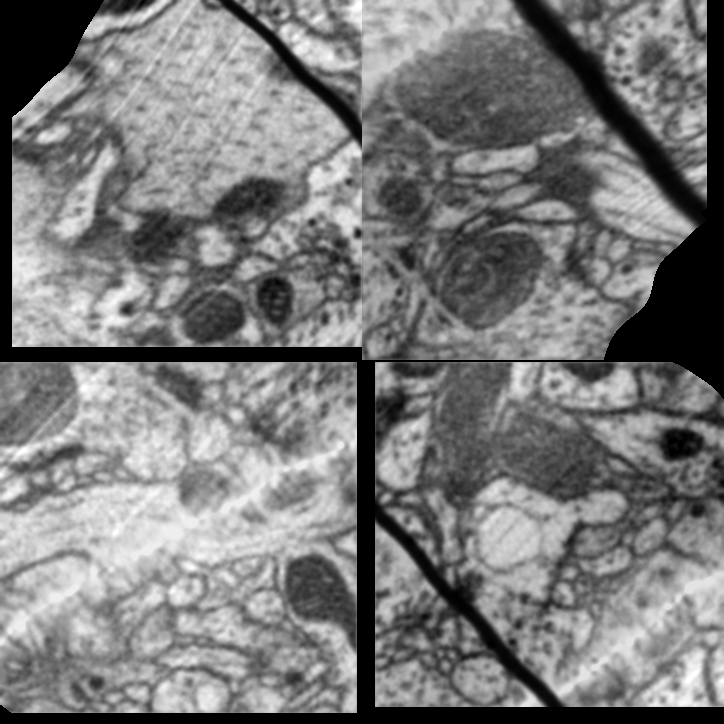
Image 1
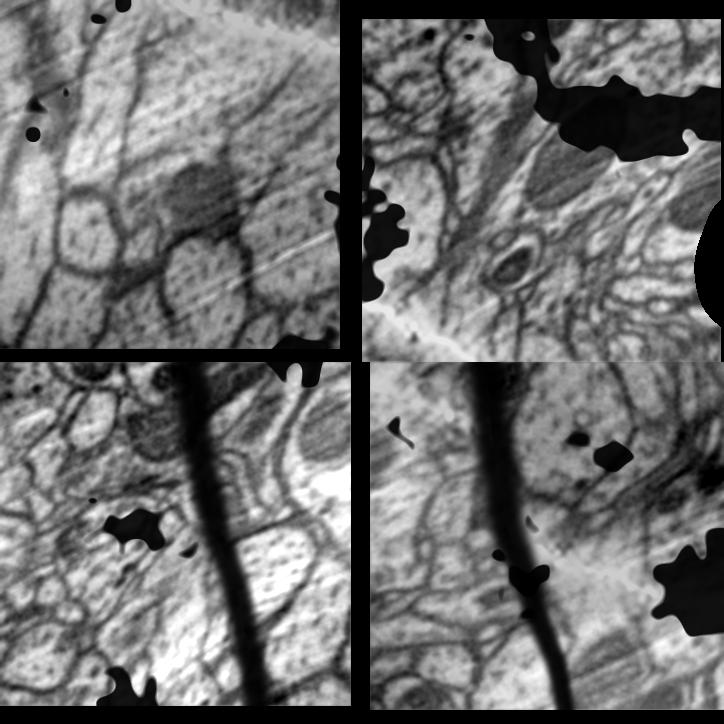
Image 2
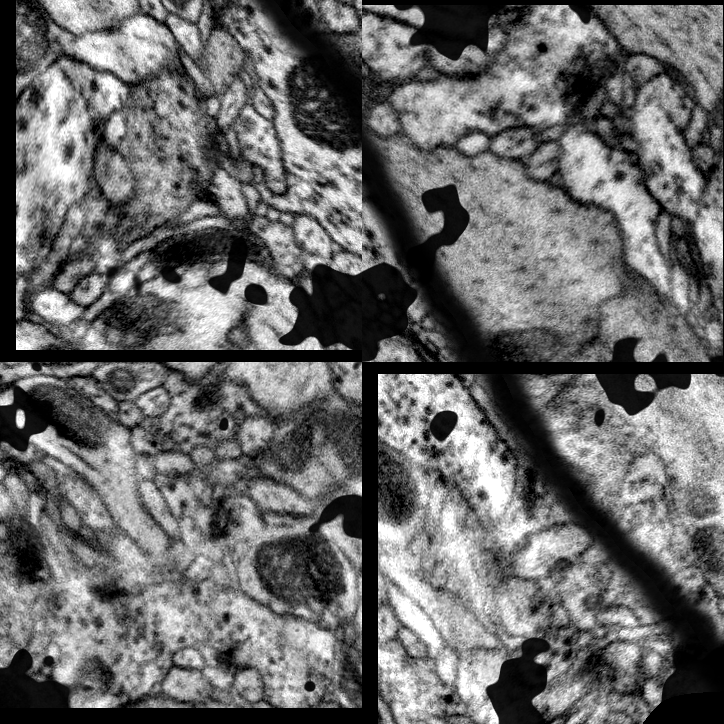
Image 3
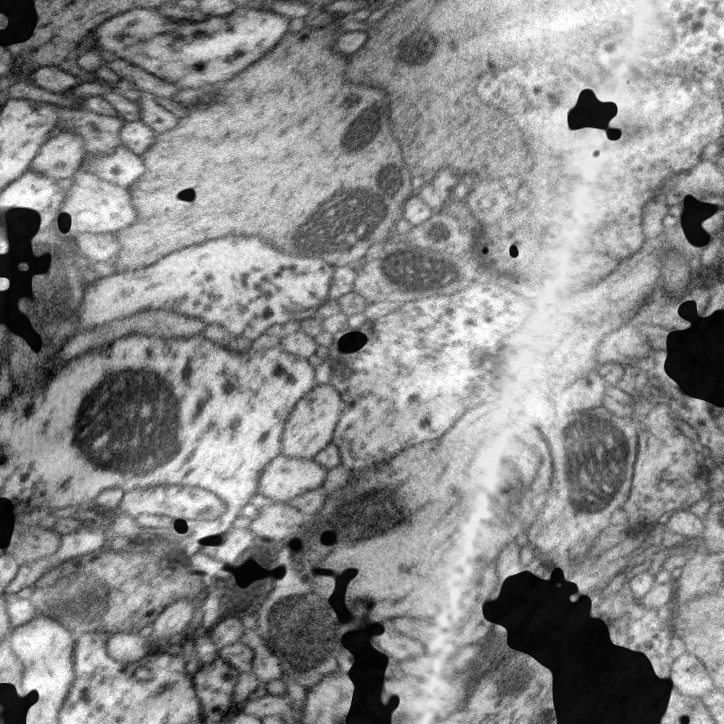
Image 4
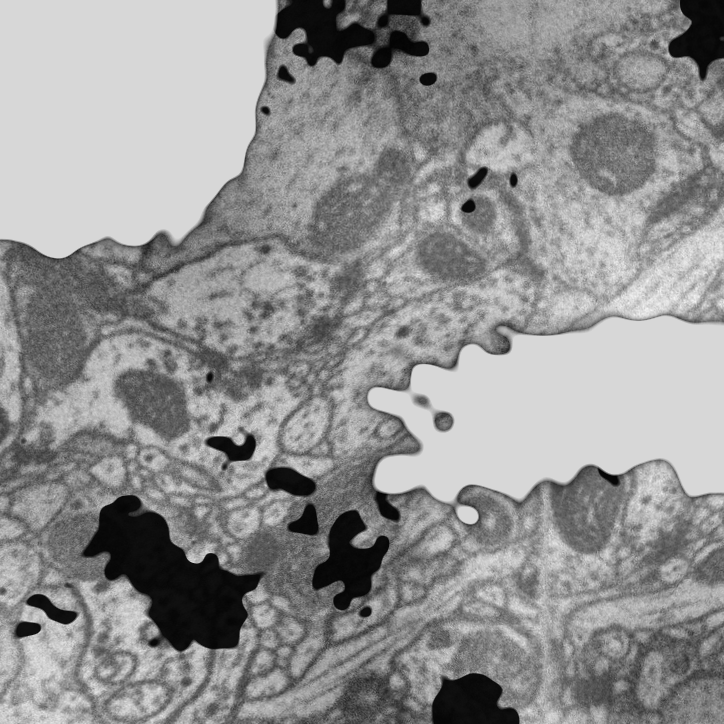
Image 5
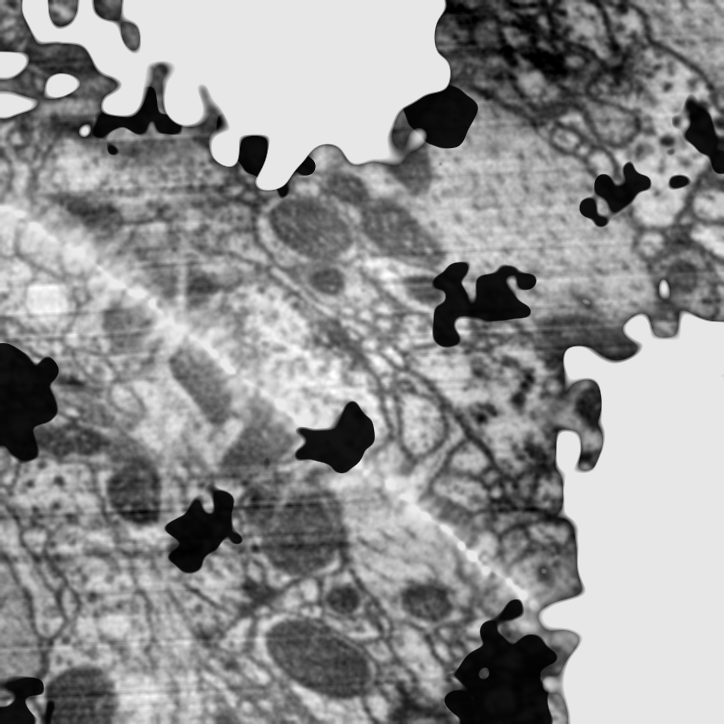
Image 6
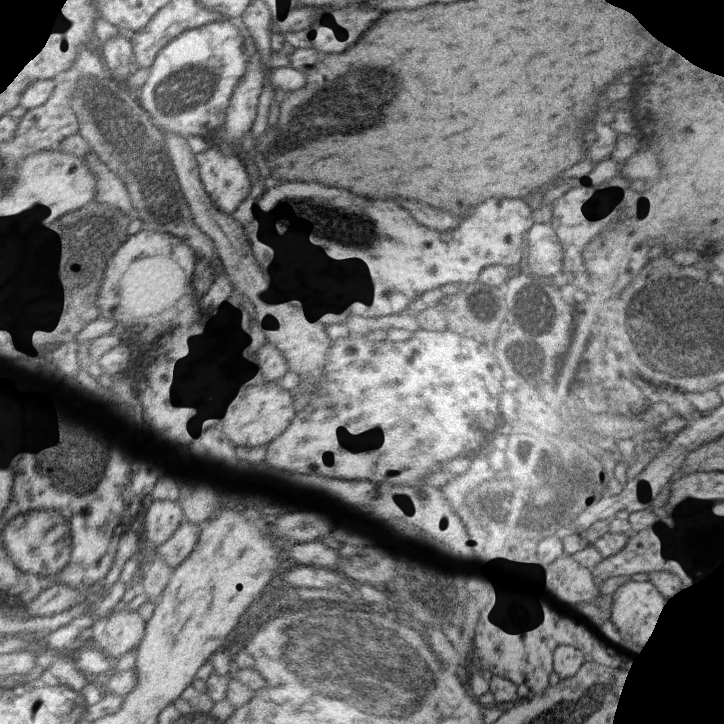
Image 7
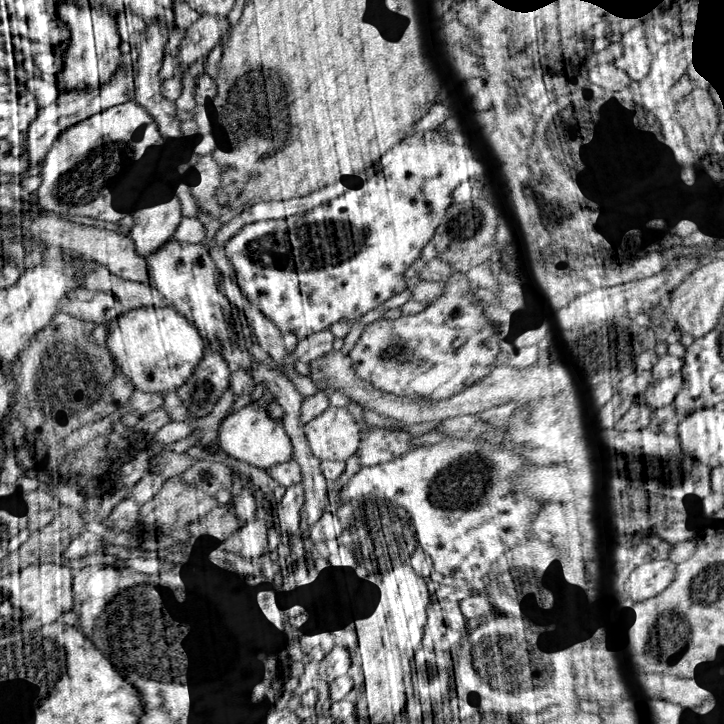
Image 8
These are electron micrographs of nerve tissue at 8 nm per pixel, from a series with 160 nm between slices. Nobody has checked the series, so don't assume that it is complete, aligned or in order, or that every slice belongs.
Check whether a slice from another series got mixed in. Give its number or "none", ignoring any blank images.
2

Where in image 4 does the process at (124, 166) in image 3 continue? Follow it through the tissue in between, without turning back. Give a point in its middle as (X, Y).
(173, 620)

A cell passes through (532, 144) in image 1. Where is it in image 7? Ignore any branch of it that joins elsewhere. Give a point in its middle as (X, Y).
(306, 526)

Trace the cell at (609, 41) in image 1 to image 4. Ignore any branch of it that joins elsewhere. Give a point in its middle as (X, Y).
(103, 710)

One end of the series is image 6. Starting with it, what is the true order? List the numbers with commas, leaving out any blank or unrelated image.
6, 3, 4, 5, 1, 7, 8

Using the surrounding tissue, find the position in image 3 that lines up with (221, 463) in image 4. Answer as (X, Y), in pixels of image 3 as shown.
(320, 199)

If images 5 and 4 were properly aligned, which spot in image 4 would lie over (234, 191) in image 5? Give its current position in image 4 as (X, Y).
(250, 185)

